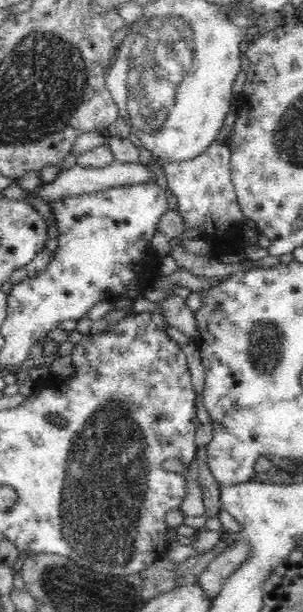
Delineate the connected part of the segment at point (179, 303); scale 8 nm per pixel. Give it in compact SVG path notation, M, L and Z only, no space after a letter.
M173 295L158 302L166 323L177 327L181 333L192 338L199 345L200 333L197 327L196 315L185 304L185 298Z

